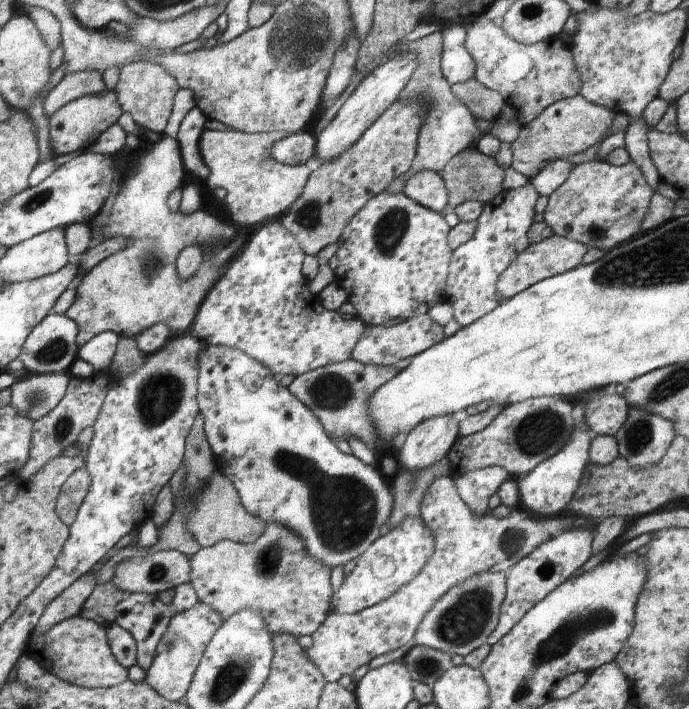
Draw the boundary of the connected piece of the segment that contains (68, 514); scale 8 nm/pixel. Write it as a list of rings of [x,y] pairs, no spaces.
[[[86,467],[76,470],[76,474],[72,474],[72,478],[68,478],[68,486],[62,486],[62,492],[56,502],[56,512],[66,526],[70,527],[75,521],[90,488],[91,474]]]

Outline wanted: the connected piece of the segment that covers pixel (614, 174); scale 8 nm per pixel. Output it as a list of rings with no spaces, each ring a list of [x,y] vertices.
[[[605,160],[586,161],[574,166],[567,181],[548,197],[543,220],[560,238],[569,238],[588,249],[610,251],[636,236],[638,226],[650,212],[654,194],[636,162],[616,166]]]

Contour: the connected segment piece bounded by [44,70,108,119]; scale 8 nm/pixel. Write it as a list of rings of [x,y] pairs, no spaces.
[[[84,70],[76,74],[66,74],[56,87],[53,88],[48,98],[45,99],[45,114],[49,119],[63,109],[64,106],[78,100],[80,96],[90,94],[106,94],[108,90],[102,78],[103,73],[96,70]]]

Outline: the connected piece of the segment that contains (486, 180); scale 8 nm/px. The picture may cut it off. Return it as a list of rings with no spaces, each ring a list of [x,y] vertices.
[[[474,146],[460,154],[448,170],[440,172],[446,183],[447,193],[452,196],[452,207],[466,201],[474,194],[474,190],[498,192],[504,180],[505,170],[500,167],[494,157],[487,157]]]

